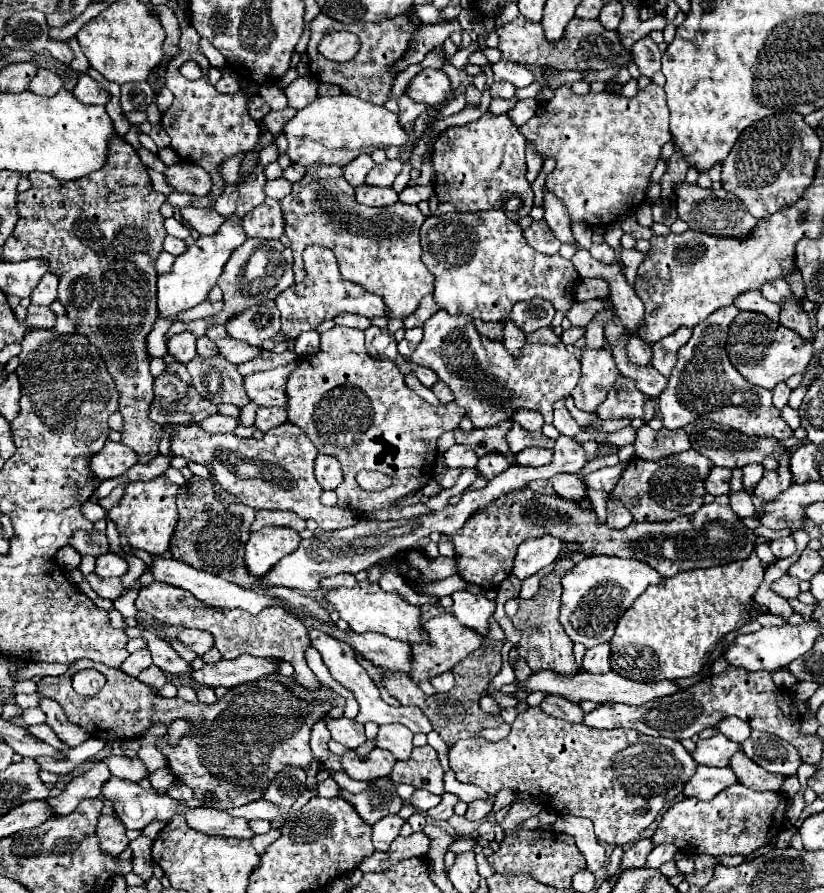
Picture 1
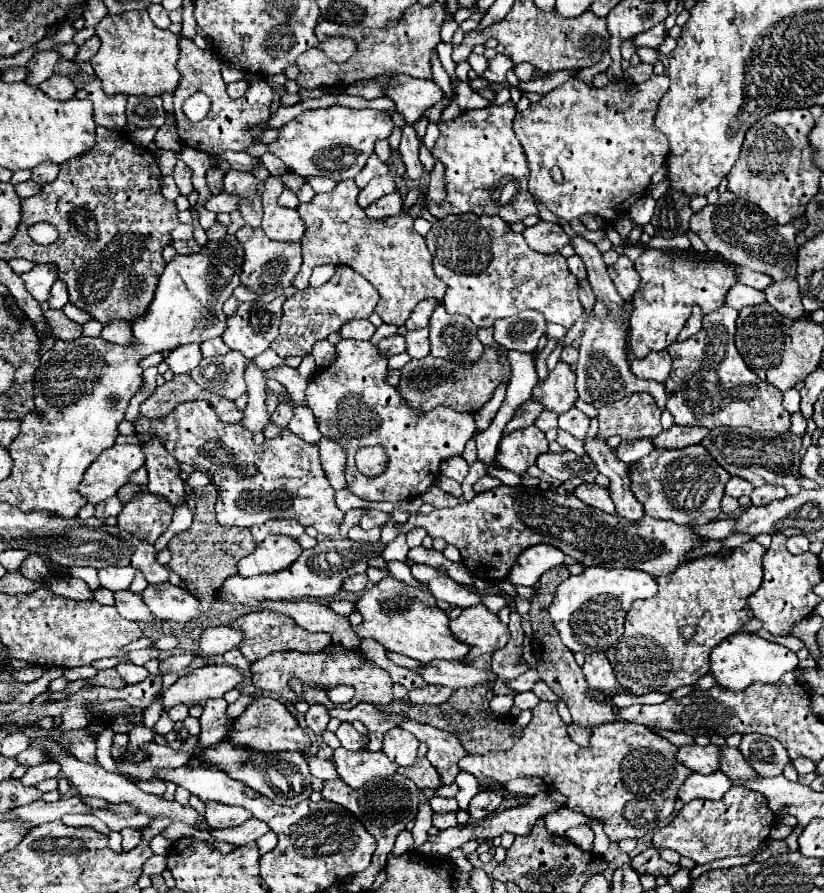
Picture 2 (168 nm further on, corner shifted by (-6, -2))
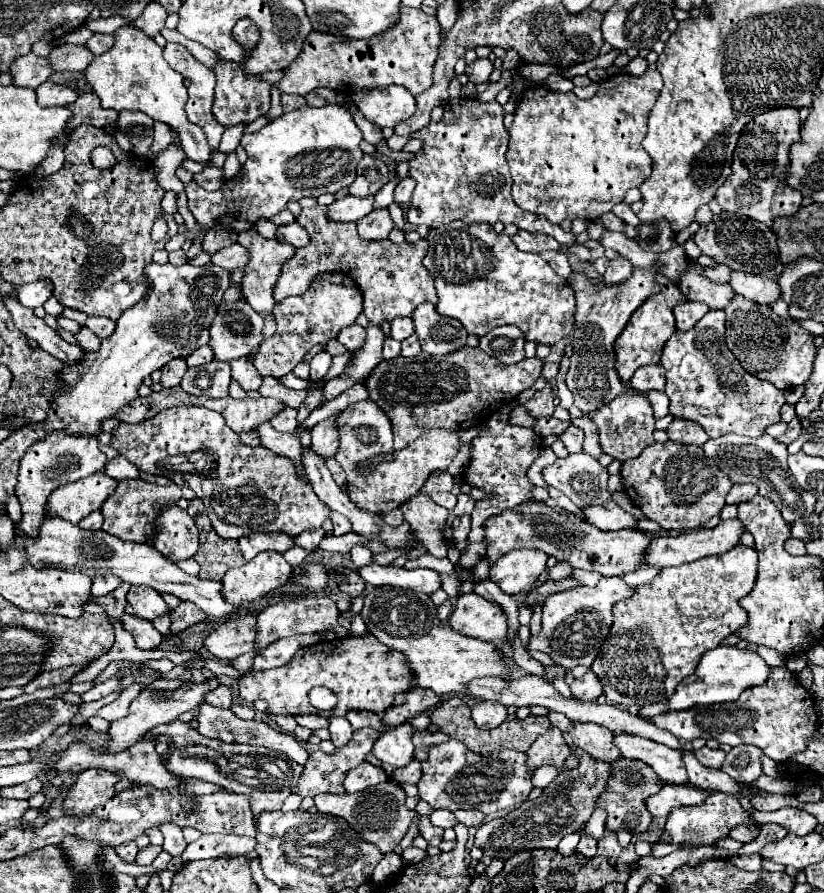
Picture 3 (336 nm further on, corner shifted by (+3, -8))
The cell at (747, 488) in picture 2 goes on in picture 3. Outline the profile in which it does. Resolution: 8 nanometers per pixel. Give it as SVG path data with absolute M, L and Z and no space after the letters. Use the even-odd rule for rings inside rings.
M737 483L731 487L731 491L727 493L727 503L735 503L739 505L741 501L749 501L753 495L757 495L757 487L749 485L749 483Z

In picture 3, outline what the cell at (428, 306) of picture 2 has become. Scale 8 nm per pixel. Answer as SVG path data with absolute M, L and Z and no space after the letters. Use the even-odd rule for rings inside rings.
M397 317L391 321L391 337L397 341L407 339L409 335L413 335L413 319L411 317Z

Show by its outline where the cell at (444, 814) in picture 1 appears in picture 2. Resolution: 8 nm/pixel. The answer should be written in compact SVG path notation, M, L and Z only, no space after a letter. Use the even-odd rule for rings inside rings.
M434 813L434 817L432 817L432 825L434 827L438 827L440 831L444 831L444 829L450 829L450 827L456 827L458 825L458 821L456 821L456 813Z

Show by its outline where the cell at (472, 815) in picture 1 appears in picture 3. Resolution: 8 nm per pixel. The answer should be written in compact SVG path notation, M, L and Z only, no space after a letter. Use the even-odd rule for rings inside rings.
M469 809L469 811L455 811L455 817L467 825L467 827L479 827L485 821L485 815L477 809Z

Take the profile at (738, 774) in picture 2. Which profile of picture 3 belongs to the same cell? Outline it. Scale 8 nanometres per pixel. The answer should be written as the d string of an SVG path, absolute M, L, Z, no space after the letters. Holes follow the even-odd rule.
M701 747L699 751L695 751L695 757L699 759L701 765L711 767L711 769L721 769L723 761L725 761L725 751L723 749L709 749L709 747Z

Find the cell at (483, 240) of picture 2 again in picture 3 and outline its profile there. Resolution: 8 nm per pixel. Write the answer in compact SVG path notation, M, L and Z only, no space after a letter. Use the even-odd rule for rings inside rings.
M451 221L435 227L425 237L429 243L423 265L435 277L435 289L439 293L437 311L441 315L459 319L467 333L483 337L499 325L515 325L525 333L525 339L555 345L559 339L573 331L575 293L569 283L559 277L545 259L531 253L521 253L505 233L495 233L489 223L467 225L463 221Z

